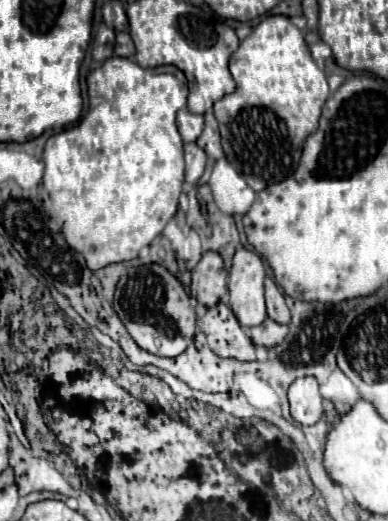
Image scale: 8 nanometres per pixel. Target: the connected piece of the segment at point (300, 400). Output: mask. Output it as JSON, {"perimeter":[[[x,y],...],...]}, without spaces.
{"perimeter":[[[300,377],[288,387],[290,415],[300,425],[314,425],[322,417],[322,397],[314,377]]]}

